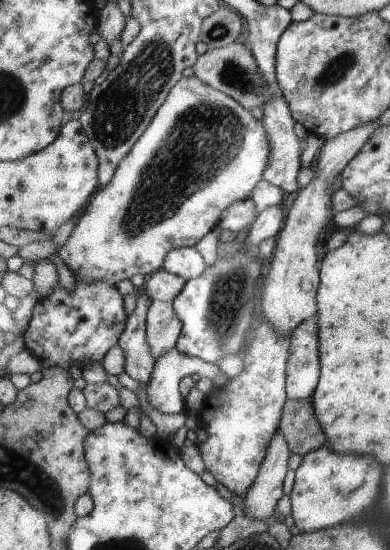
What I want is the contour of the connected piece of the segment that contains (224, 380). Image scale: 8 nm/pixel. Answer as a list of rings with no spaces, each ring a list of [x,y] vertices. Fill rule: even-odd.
[[[177,345],[173,349],[169,349],[169,353],[163,353],[163,357],[155,359],[155,371],[153,371],[153,379],[147,384],[148,402],[157,411],[165,413],[165,415],[175,415],[181,413],[181,411],[188,411],[186,407],[186,399],[180,390],[180,383],[184,377],[202,373],[208,373],[214,376],[214,385],[216,389],[227,387],[231,383],[229,378],[219,367],[211,362],[203,361],[199,357],[193,357],[193,355],[185,355],[177,349]]]

